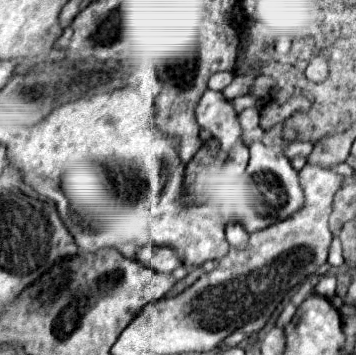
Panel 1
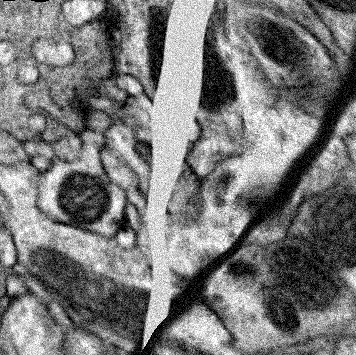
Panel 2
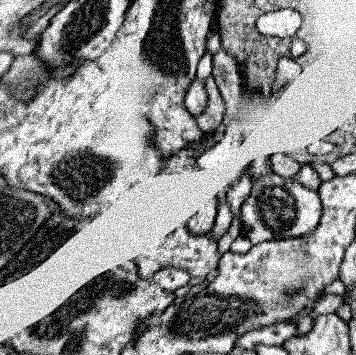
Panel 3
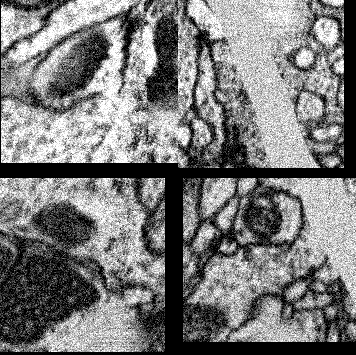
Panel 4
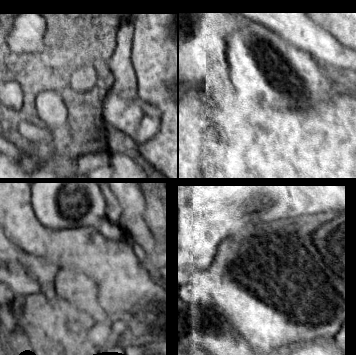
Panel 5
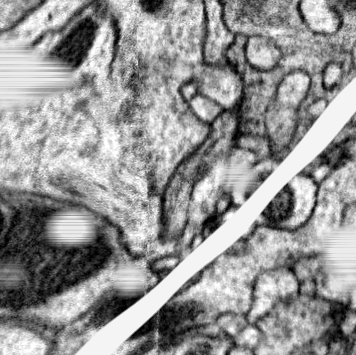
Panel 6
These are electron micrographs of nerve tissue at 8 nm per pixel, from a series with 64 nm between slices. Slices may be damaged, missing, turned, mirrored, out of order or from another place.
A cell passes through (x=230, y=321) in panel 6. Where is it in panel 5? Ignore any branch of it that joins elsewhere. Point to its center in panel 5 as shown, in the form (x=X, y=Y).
(x=116, y=328)

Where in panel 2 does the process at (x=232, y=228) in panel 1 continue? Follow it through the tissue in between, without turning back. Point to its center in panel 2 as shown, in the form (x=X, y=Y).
(x=125, y=239)

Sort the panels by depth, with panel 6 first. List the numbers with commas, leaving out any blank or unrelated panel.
6, 5, 4, 3, 2, 1

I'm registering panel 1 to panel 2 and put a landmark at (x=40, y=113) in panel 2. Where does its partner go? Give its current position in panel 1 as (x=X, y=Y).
(x=298, y=112)

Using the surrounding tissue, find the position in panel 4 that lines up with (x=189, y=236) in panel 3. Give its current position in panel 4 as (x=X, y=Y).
(x=152, y=248)

